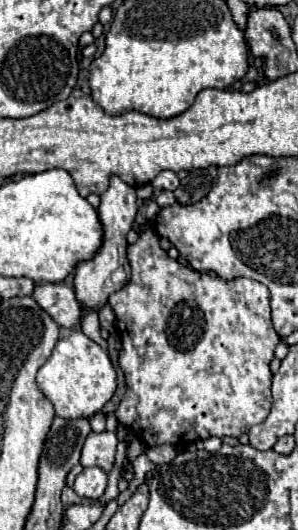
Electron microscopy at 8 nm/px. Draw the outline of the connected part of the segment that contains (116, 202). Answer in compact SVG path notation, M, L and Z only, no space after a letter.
M111 175L109 187L101 197L101 203L97 207L99 221L103 225L103 245L97 249L97 253L87 259L79 261L75 269L75 295L83 309L101 309L107 297L121 289L129 281L129 261L127 261L127 233L133 227L135 215L137 215L137 195L135 189L127 183L123 183L117 175Z

